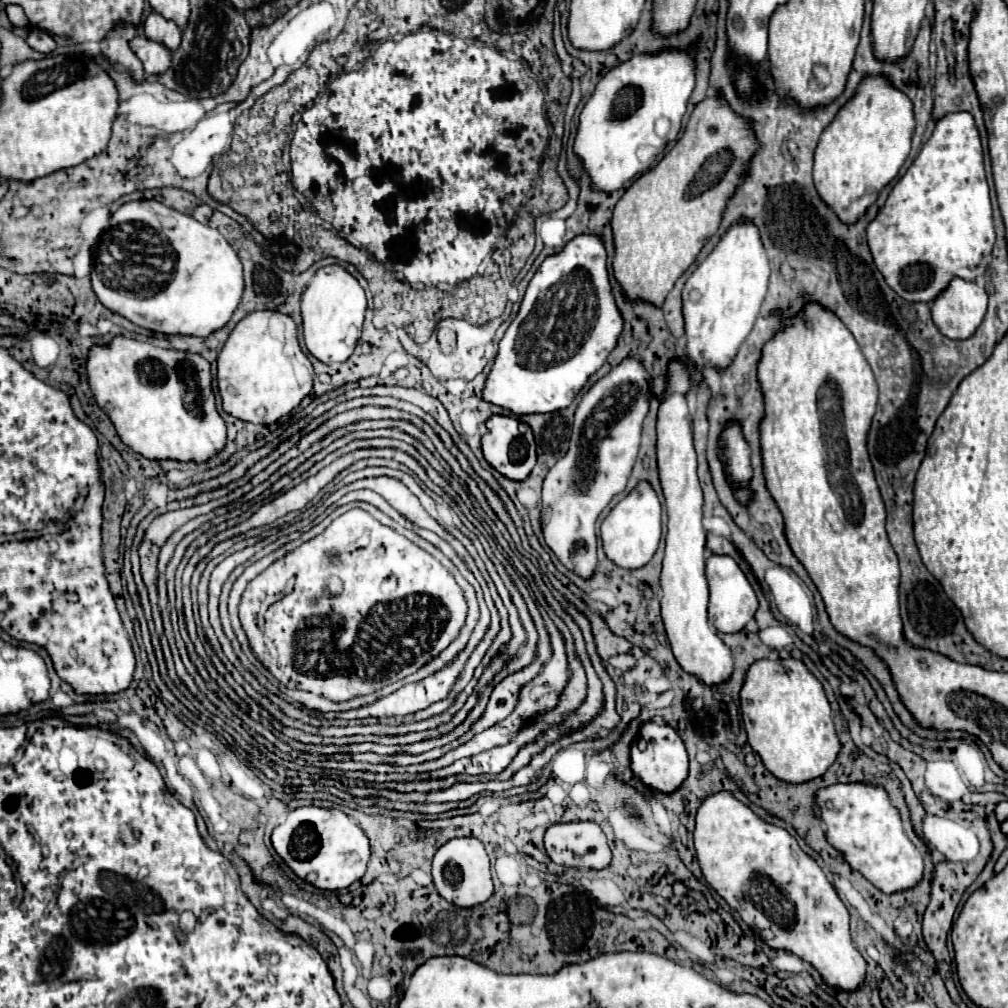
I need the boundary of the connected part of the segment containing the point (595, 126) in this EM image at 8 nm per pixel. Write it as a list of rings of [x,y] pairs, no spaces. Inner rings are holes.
[[[663,51],[657,55],[635,55],[629,61],[611,69],[595,87],[595,93],[585,103],[579,117],[579,131],[575,137],[573,151],[581,161],[583,171],[593,183],[593,191],[617,191],[625,187],[641,171],[647,171],[667,143],[677,139],[681,121],[695,87],[693,59],[683,51]]]

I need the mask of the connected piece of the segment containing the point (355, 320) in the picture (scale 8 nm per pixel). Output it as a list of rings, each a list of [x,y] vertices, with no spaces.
[[[331,265],[319,269],[309,287],[303,293],[301,315],[303,315],[303,339],[307,351],[321,363],[343,363],[351,357],[363,325],[363,313],[367,309],[365,293],[355,277],[351,277],[343,267]]]

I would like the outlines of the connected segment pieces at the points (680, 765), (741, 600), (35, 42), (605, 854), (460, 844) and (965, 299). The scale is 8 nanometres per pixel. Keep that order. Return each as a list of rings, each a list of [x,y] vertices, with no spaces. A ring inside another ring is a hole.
[[[647,721],[641,725],[641,737],[645,739],[647,747],[639,749],[635,747],[635,743],[631,745],[631,769],[633,773],[651,789],[657,789],[661,793],[671,793],[675,791],[683,779],[687,777],[687,751],[685,745],[681,741],[681,737],[677,735],[677,731],[669,725],[659,725],[655,721]]]
[[[711,555],[707,559],[705,575],[709,581],[709,591],[711,591],[709,621],[721,633],[739,633],[741,629],[745,629],[745,625],[753,619],[753,615],[757,611],[757,597],[755,597],[753,587],[749,585],[749,581],[743,575],[743,571],[739,569],[739,565],[727,555]]]
[[[29,25],[27,31],[29,31],[29,35],[27,35],[27,45],[33,47],[35,51],[49,53],[49,51],[55,49],[55,41],[53,41],[53,37],[51,37],[49,33],[45,33],[45,31],[41,31],[41,29],[33,27],[33,25]]]
[[[571,821],[571,823],[553,823],[545,831],[545,849],[551,861],[565,865],[565,867],[579,867],[579,869],[603,869],[611,861],[611,849],[599,825],[593,821]]]
[[[463,837],[441,845],[433,857],[433,883],[439,895],[457,907],[473,907],[487,901],[493,893],[493,881],[489,871],[489,855],[483,843],[475,837]]]
[[[953,279],[933,301],[931,317],[949,339],[967,339],[981,325],[987,311],[987,293],[975,281]]]

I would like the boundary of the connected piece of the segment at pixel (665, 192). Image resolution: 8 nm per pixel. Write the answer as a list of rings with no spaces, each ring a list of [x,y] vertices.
[[[717,95],[703,99],[693,109],[687,127],[675,147],[653,169],[643,173],[615,205],[611,217],[615,245],[613,275],[627,299],[651,303],[655,307],[661,307],[665,303],[665,297],[673,289],[675,281],[693,265],[705,241],[717,231],[725,203],[737,189],[743,169],[757,149],[759,143],[749,131],[747,123],[737,117]]]

